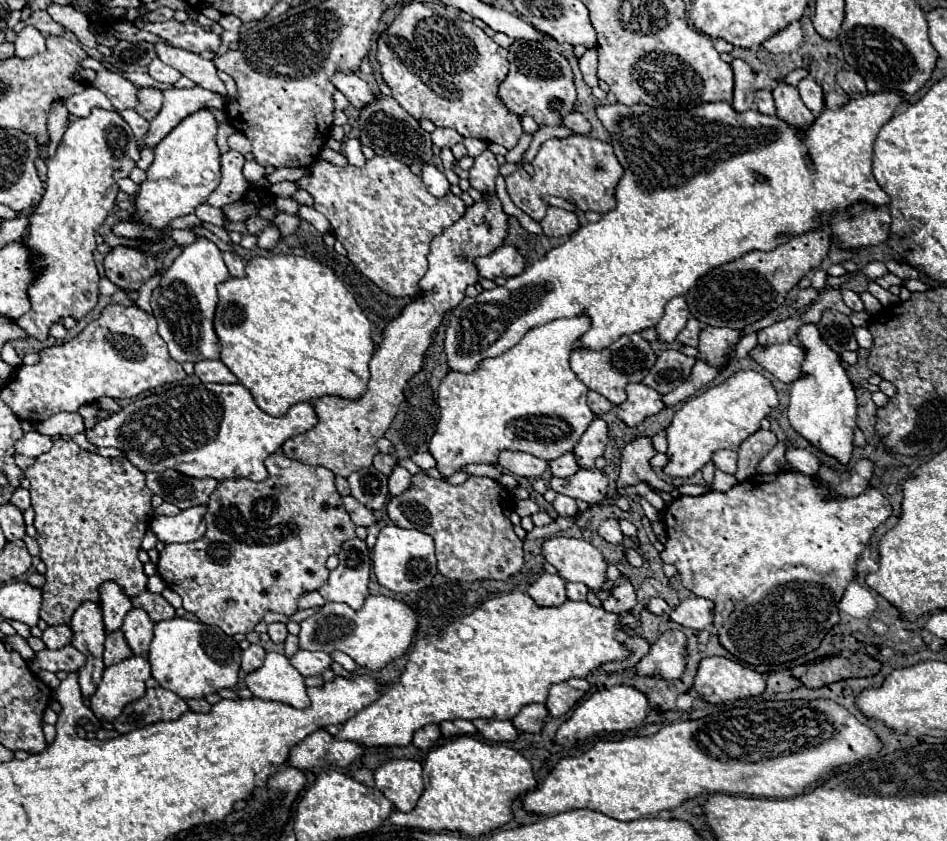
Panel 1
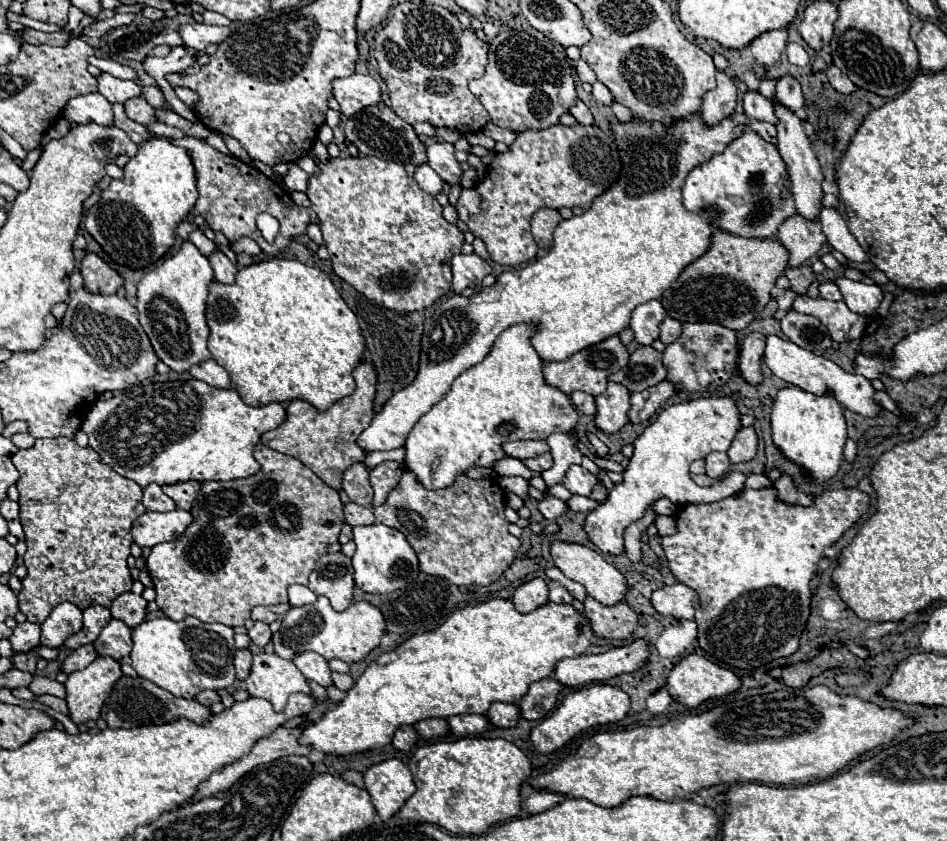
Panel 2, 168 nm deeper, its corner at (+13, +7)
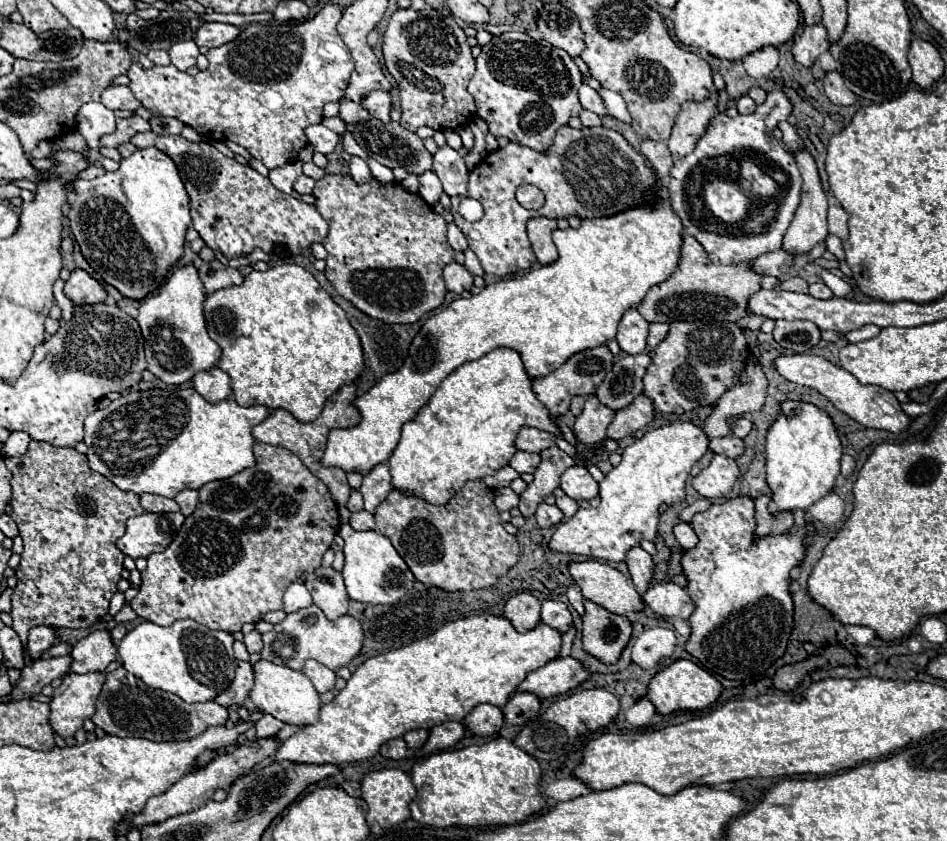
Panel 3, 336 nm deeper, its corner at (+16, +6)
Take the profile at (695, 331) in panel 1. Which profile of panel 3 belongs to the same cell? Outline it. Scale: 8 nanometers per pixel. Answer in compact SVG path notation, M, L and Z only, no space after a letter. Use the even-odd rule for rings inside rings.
M652 323L650 325L650 335L648 335L648 345L656 347L660 341L664 341L668 331L670 331L668 323Z

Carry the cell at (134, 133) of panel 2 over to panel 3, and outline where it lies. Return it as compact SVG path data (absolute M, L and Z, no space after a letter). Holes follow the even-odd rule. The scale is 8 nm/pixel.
M148 131L136 133L130 143L138 149L154 145L172 157L190 195L192 227L210 249L222 251L228 259L248 255L254 247L260 247L272 261L286 261L312 243L322 243L328 233L328 223L314 205L306 205L296 197L278 191L268 177L260 175L250 165L242 165L222 155L206 141L192 143L180 135L156 135Z

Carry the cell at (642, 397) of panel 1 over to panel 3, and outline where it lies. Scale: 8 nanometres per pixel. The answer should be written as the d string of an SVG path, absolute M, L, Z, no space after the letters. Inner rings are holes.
M596 395L586 397L586 405L582 415L574 423L574 433L576 437L586 443L602 443L606 439L606 429L614 421L614 411L606 405L600 405L600 399Z

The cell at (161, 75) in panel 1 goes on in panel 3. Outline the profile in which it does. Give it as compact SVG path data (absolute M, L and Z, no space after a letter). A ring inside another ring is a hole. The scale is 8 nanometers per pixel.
M182 41L182 43L174 43L168 49L168 55L172 59L172 65L180 71L188 71L190 67L196 65L196 57L200 55L198 47L194 41Z

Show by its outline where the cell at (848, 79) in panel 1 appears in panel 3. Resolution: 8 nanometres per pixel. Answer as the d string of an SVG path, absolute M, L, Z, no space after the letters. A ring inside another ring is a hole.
M828 71L824 77L824 91L828 99L836 105L854 105L856 95L844 85L844 79L840 77L838 71Z

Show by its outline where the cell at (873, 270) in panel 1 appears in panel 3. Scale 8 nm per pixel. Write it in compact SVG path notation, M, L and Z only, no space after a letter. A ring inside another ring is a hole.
M828 195L828 231L836 235L838 239L846 241L848 237L848 213L842 209L842 205L836 201L834 195Z

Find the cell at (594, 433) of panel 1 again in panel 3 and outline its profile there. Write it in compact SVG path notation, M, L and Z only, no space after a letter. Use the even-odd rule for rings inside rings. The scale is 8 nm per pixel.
M558 445L544 449L540 455L542 455L542 463L538 465L538 469L534 473L534 481L520 495L518 507L524 517L534 515L534 511L542 503L542 499L560 485L560 475L564 473L564 469L576 465L576 461L570 455L566 455Z

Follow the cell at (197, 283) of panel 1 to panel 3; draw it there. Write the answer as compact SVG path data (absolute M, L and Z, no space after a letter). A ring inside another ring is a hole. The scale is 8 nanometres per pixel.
M188 263L184 267L172 269L166 281L140 301L140 315L136 317L136 321L146 341L144 351L148 371L152 371L168 385L186 383L196 371L210 369L218 363L220 347L208 337L202 315L204 299L204 283L200 281L198 269L194 267L194 263Z

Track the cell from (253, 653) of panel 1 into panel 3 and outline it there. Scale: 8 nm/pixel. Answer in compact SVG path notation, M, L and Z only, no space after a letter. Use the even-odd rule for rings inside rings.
M236 661L236 677L234 677L232 685L226 691L222 691L220 695L216 695L214 701L222 707L242 705L252 689L252 685L254 685L252 665L248 661Z

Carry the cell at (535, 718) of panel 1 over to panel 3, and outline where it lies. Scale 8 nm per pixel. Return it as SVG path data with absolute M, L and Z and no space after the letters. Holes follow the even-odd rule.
M478 705L472 713L464 719L468 731L474 735L494 735L504 725L504 713L496 705Z

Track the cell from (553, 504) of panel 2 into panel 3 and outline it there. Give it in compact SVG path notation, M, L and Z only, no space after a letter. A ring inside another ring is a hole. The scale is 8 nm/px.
M540 503L536 509L536 521L540 527L552 527L564 519L564 513L556 505Z

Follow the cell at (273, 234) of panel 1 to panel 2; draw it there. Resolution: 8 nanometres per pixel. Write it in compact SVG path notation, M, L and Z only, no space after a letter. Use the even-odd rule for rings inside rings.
M241 238L241 240L237 240L235 244L231 244L231 250L233 250L235 254L247 252L247 254L251 254L251 256L257 256L257 254L261 252L257 242L255 242L255 240L251 240L251 238Z

